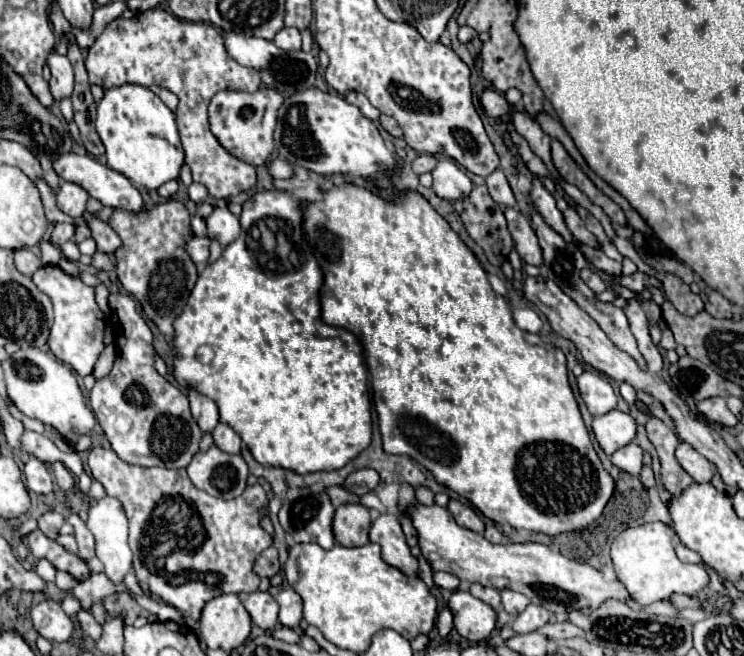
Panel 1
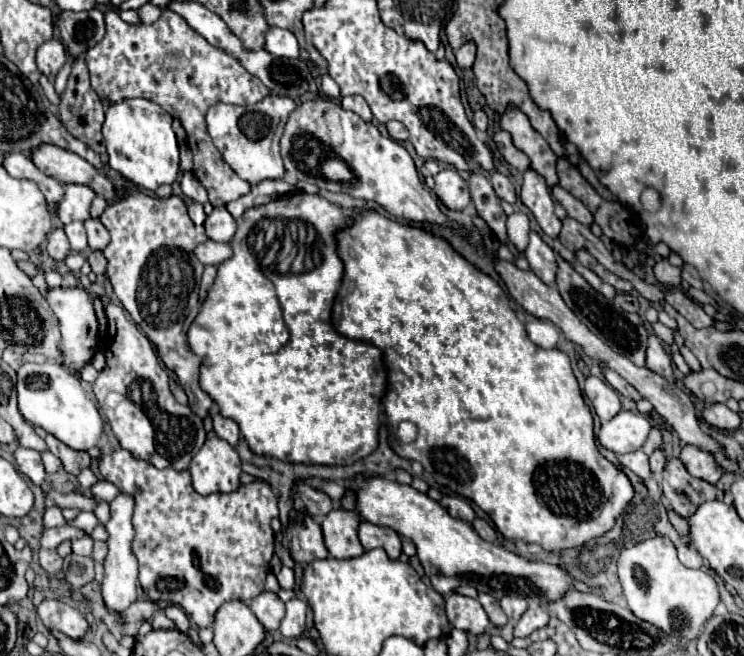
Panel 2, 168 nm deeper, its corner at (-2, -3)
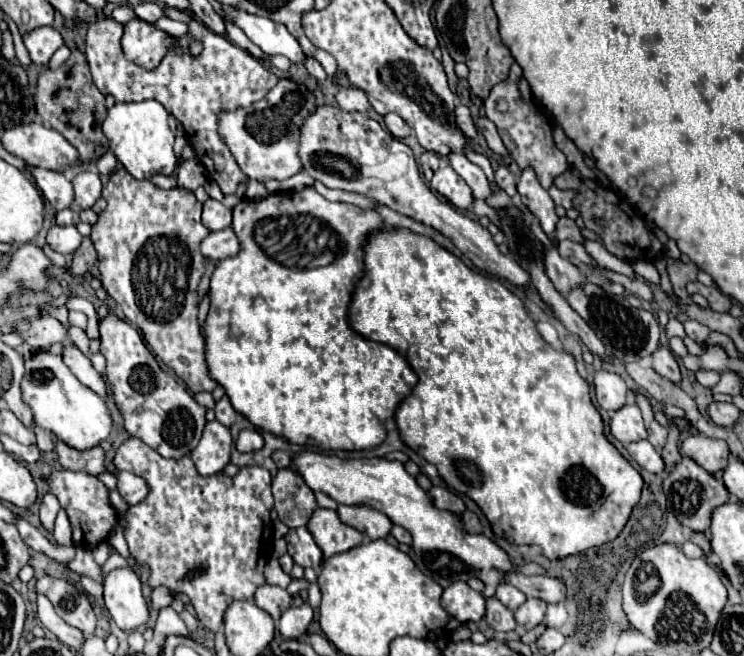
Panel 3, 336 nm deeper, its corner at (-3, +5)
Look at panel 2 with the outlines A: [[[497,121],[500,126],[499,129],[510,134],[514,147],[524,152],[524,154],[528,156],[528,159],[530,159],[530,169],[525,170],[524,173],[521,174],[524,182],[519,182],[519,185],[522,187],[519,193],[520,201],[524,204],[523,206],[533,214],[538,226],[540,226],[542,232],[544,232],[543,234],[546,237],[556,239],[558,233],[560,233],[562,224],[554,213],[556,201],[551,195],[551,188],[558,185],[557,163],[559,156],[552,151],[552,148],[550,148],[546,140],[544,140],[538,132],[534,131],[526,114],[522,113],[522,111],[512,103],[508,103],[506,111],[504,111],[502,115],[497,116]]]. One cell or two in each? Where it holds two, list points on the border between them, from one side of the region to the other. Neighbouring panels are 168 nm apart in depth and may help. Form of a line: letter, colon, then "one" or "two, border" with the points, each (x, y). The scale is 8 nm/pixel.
A: two, border (530, 169), (533, 169), (550, 188)

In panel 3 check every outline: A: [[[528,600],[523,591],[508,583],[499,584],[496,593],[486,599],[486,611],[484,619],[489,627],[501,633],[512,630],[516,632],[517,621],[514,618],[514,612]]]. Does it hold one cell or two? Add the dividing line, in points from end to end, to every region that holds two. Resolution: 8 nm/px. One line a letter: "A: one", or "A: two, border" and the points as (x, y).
A: two, border (493, 595), (503, 603), (513, 612)

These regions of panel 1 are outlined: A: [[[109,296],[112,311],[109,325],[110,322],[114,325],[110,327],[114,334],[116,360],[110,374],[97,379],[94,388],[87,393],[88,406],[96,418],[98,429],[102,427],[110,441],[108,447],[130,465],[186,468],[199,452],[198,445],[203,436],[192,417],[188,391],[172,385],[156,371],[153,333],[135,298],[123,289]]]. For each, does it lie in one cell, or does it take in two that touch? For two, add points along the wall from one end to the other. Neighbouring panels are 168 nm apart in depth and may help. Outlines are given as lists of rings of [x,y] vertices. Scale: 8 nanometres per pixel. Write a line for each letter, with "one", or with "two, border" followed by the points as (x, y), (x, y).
A: one

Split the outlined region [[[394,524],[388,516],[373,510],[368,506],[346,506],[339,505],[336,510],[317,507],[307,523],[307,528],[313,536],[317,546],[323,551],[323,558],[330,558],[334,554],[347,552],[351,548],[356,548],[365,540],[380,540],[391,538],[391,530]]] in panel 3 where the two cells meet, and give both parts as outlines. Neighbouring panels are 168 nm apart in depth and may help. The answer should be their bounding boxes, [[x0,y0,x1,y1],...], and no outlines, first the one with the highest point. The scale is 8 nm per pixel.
[[337,505,394,540],[307,507,365,559]]

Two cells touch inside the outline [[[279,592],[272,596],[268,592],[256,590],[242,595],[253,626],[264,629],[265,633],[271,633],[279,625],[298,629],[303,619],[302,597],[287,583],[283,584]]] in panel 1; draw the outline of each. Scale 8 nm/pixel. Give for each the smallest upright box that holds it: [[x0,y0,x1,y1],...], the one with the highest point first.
[[273,583,303,629],[242,590,279,633]]

